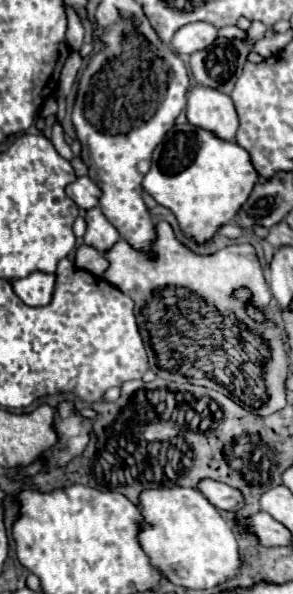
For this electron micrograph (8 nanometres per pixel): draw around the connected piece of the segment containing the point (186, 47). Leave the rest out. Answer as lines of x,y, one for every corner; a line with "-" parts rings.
192,22
186,24
184,28
176,30
176,36
172,36
172,48
178,54
192,54
196,50
204,50
216,40
218,32
212,24
208,22

